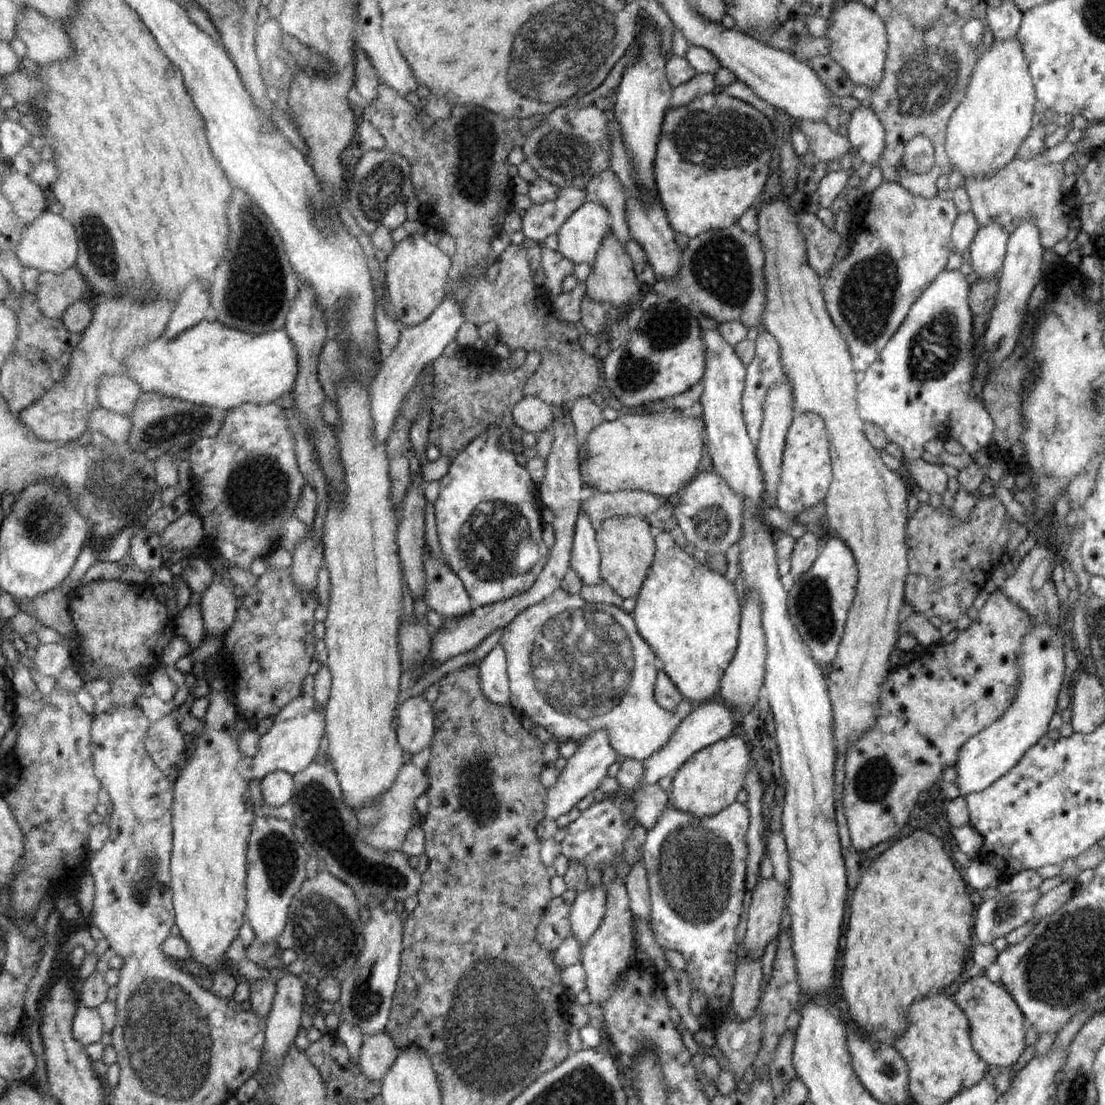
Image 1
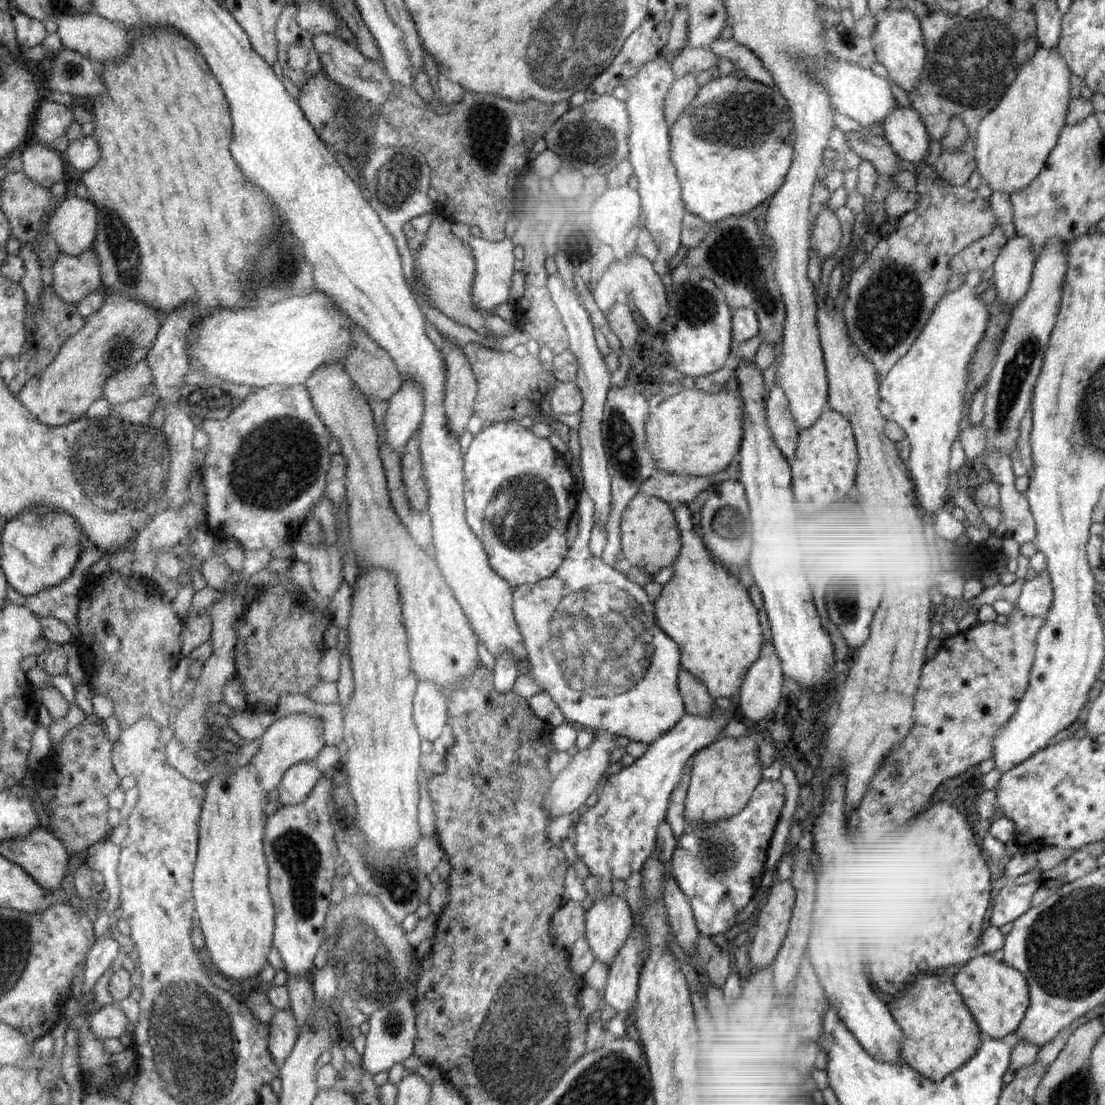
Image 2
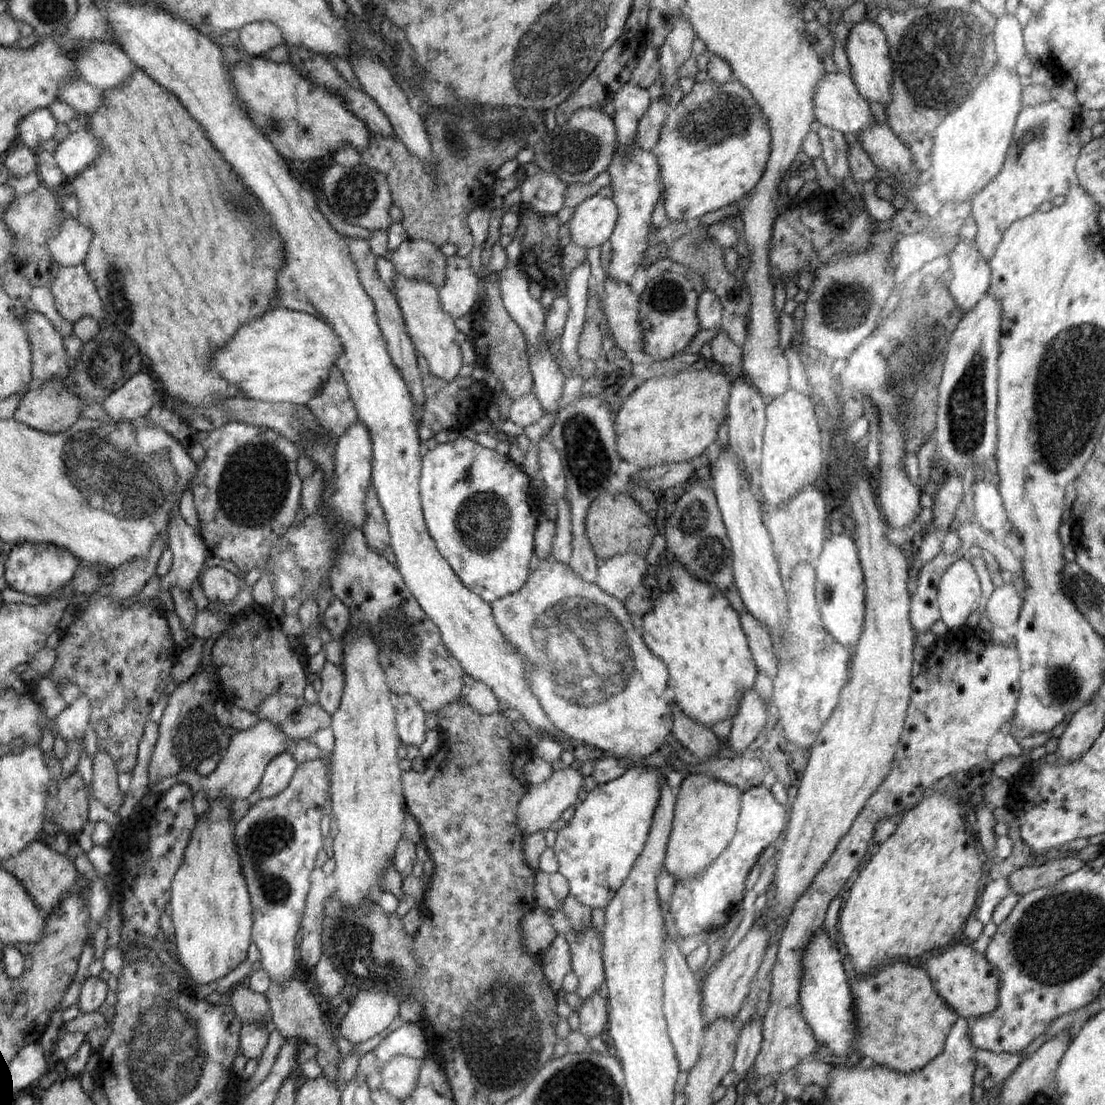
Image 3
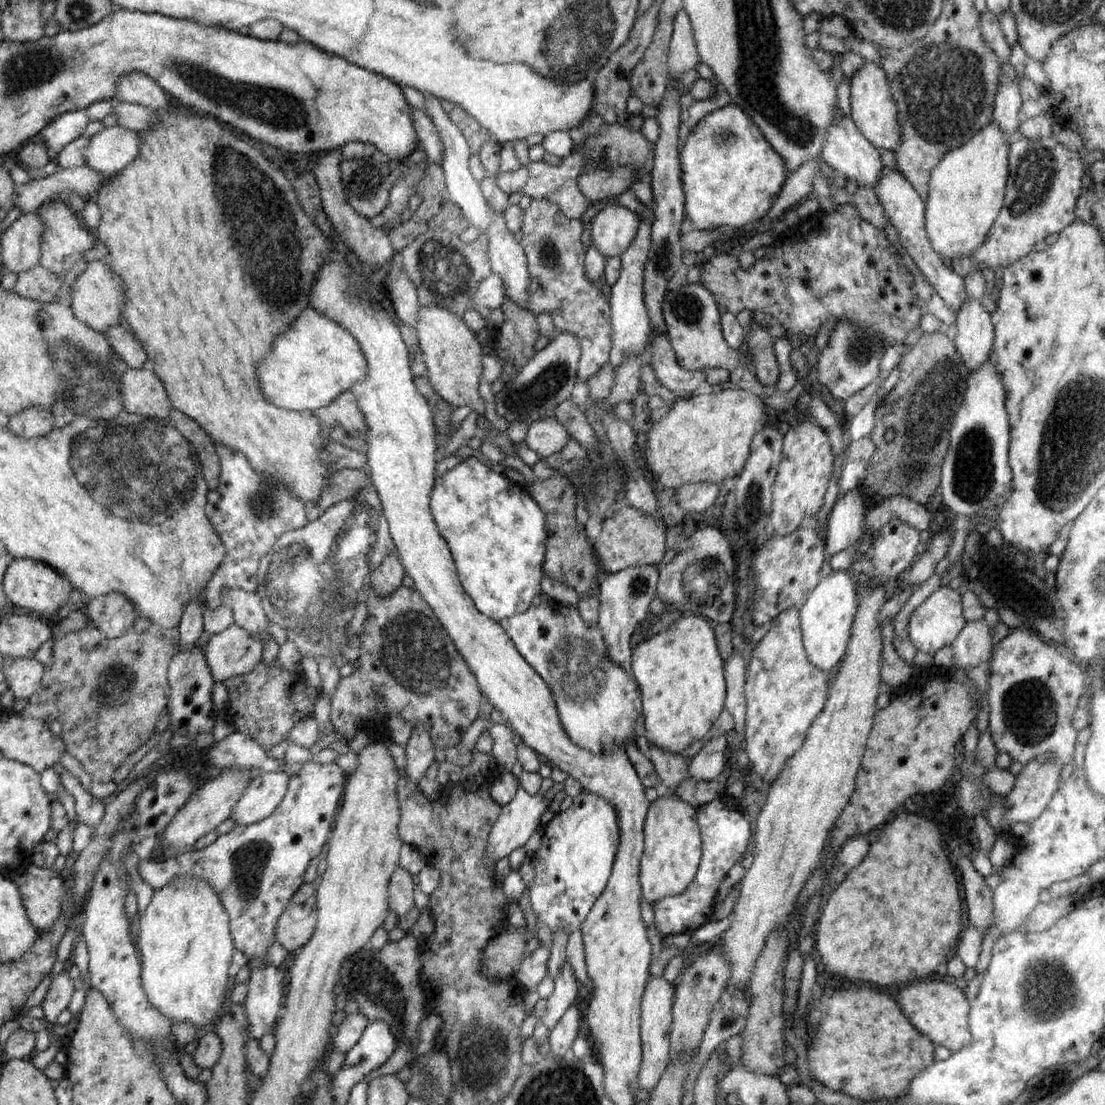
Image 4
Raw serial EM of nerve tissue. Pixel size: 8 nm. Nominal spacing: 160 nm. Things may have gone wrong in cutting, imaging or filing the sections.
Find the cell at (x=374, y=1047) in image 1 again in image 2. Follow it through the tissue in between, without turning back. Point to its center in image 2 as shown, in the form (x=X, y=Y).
(x=414, y=1092)

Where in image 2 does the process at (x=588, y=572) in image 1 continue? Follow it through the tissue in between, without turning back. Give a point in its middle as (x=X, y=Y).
(x=594, y=380)

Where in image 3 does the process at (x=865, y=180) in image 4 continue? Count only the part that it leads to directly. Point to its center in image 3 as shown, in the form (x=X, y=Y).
(x=840, y=106)

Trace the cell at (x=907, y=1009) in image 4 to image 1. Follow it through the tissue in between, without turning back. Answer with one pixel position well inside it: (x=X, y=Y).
(x=997, y=1027)

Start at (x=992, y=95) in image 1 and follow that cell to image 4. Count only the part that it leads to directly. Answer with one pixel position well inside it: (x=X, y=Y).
(x=968, y=192)

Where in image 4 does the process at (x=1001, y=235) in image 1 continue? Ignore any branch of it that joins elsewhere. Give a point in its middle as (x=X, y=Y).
(x=975, y=340)

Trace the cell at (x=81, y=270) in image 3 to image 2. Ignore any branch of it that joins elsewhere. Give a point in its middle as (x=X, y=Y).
(x=74, y=278)

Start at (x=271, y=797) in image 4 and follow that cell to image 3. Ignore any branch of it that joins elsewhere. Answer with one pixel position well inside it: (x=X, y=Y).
(x=276, y=778)

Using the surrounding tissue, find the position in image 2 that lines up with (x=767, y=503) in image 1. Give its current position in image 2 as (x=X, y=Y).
(x=788, y=501)

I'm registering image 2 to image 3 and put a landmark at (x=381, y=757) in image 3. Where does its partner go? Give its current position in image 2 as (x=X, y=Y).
(x=399, y=764)

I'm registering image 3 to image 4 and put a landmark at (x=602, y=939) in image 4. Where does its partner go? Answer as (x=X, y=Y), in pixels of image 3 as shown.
(x=627, y=935)

